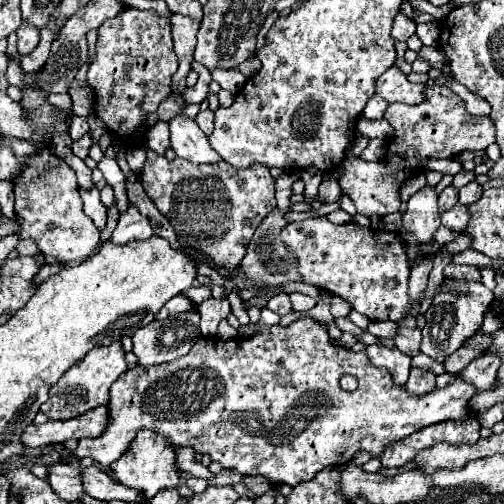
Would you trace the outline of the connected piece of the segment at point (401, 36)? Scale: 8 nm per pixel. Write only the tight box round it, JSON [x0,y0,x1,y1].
[392,11,416,41]

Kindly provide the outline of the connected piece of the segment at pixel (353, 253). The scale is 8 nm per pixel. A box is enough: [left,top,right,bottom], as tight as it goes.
[280,217,410,321]

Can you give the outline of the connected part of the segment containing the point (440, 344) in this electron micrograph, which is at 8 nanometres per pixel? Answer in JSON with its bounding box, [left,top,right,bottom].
[420,279,494,363]

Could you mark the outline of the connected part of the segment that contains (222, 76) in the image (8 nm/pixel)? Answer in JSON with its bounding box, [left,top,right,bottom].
[210,69,246,93]

